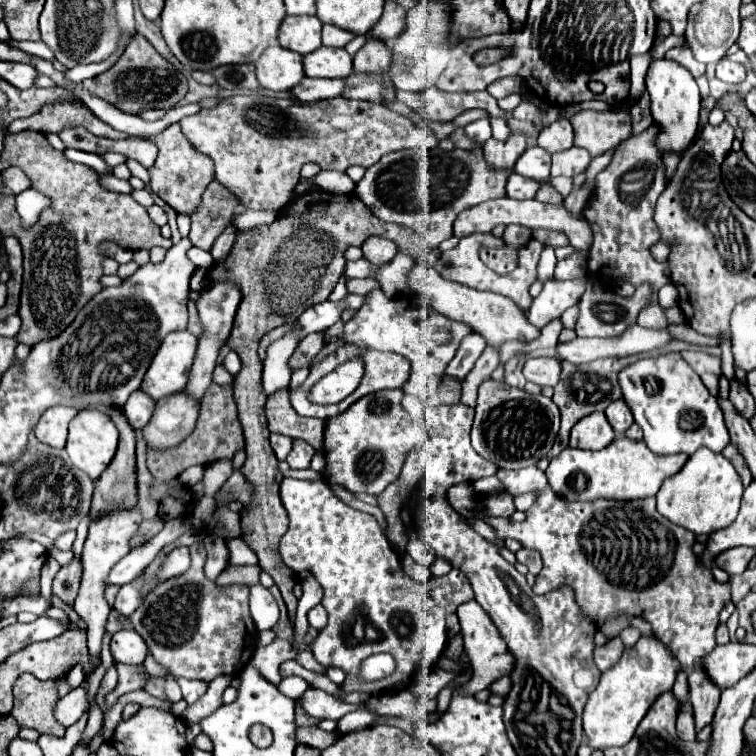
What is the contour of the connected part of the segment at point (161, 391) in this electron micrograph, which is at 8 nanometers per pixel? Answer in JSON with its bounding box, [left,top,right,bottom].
[142,332,198,400]

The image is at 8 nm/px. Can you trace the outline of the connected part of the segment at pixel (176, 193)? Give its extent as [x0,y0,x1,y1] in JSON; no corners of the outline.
[148,124,214,214]

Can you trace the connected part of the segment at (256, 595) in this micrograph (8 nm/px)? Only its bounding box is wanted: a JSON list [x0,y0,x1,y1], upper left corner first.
[250,586,278,630]

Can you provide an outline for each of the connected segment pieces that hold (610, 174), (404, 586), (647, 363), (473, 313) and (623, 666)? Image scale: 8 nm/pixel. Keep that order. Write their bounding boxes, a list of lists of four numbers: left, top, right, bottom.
[[584,126,670,328],[280,478,474,694],[620,354,730,454],[408,262,540,348],[582,636,680,750]]

